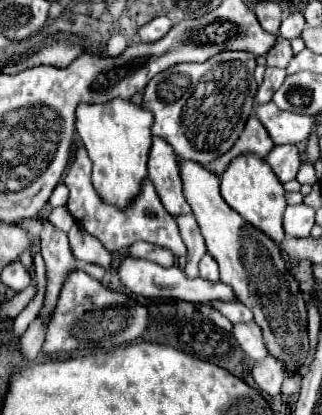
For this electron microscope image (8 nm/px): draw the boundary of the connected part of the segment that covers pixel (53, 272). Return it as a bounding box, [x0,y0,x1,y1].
[39,215,77,319]

